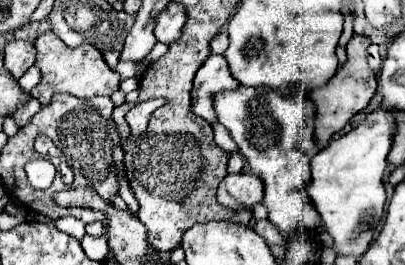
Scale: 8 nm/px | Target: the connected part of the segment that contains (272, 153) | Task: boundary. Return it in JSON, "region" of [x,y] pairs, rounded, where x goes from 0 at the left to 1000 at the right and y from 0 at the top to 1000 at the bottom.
{"region":[[[612,332],[538,347],[528,362],[538,460],[558,475],[588,566],[612,604],[625,657],[652,679],[657,732],[647,770],[701,891],[721,891],[741,845],[790,868],[790,815],[760,755],[751,709],[765,687],[765,611],[790,574],[775,528],[775,385],[756,355],[701,362],[672,332]]]}

